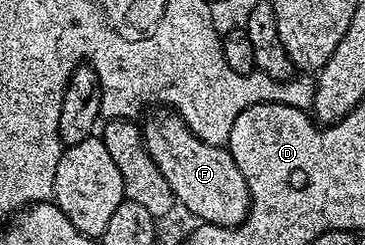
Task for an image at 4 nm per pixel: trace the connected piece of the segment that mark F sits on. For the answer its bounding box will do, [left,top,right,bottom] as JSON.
[142,108,250,226]

